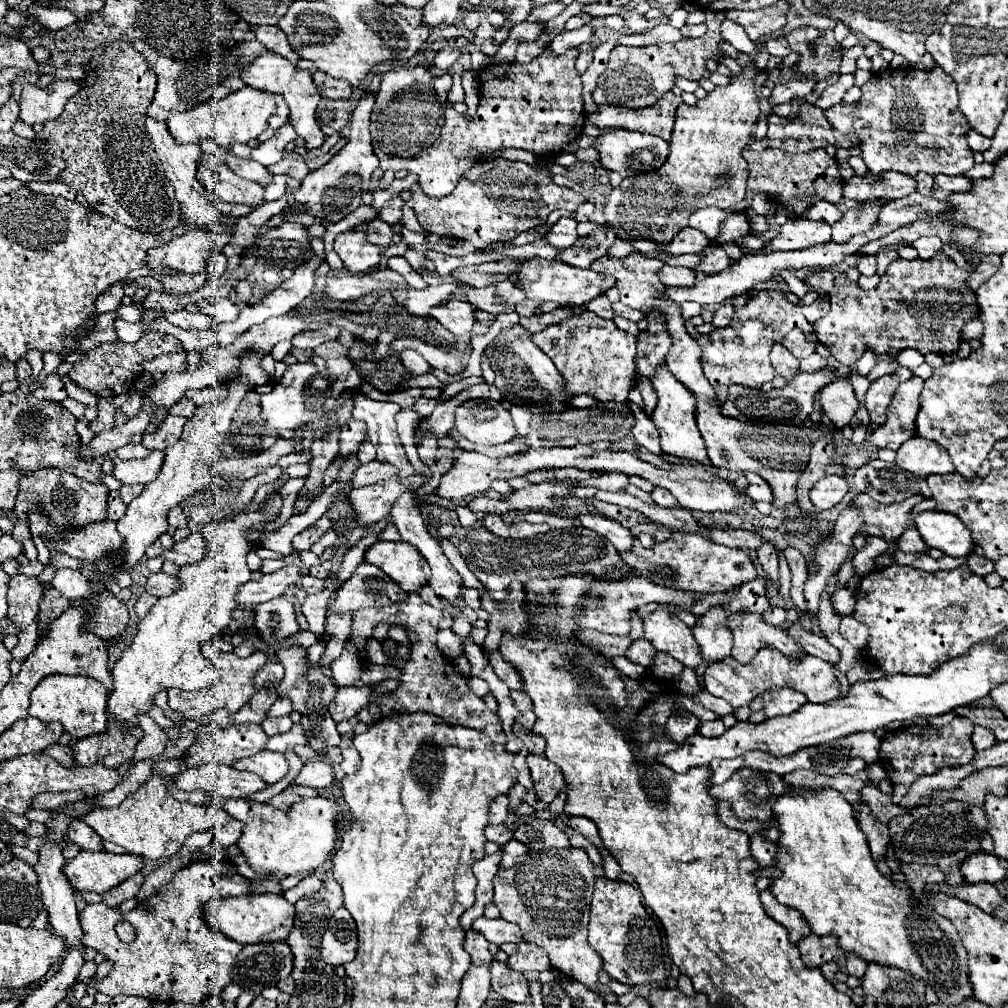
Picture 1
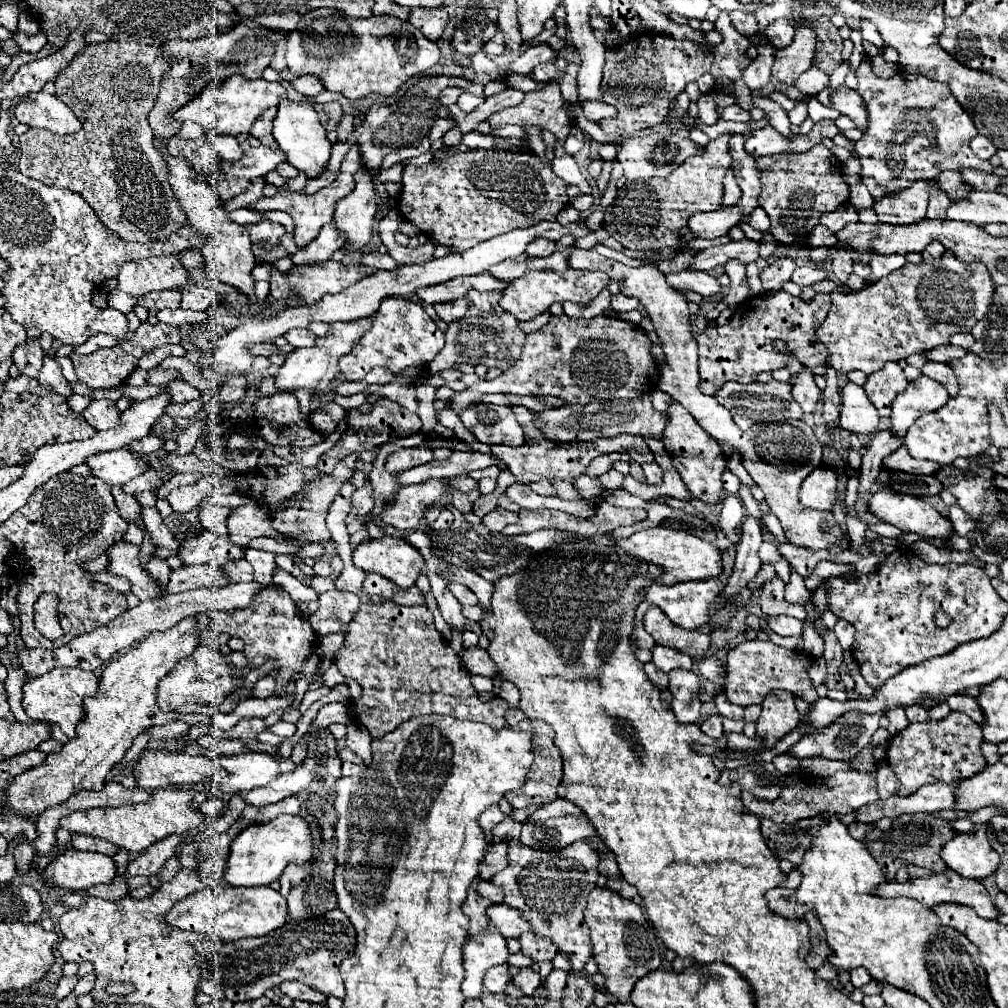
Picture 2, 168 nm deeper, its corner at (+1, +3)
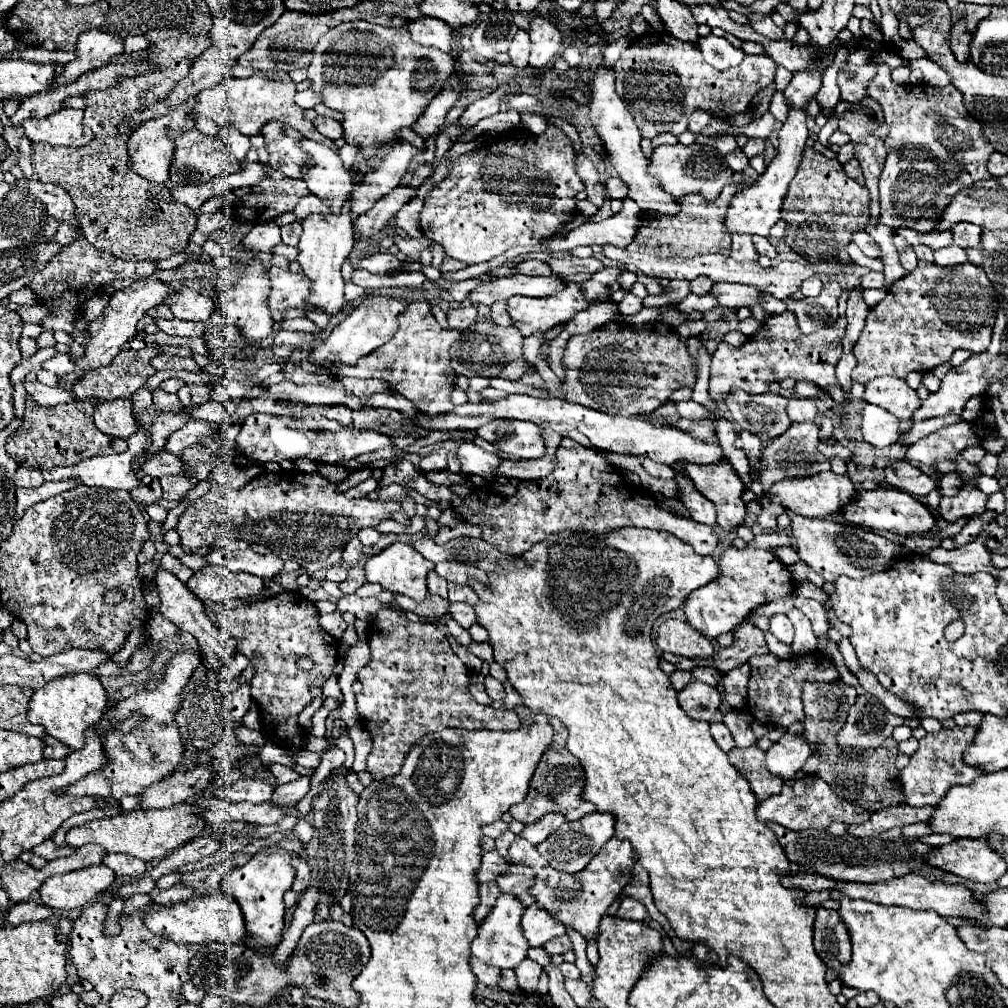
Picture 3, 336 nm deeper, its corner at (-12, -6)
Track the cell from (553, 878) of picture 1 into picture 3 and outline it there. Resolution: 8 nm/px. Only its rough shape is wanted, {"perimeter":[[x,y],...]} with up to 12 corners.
{"perimeter":[[515,837],[529,893],[563,925],[597,939],[603,913],[631,883],[637,853],[609,839],[581,873],[555,871]]}

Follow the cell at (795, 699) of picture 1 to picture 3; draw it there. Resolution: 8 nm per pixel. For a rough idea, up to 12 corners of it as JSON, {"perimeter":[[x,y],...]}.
{"perimeter":[[785,733],[767,751],[775,777],[795,779],[811,747],[801,735]]}

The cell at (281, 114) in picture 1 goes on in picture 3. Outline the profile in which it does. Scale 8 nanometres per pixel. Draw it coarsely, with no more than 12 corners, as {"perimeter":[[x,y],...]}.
{"perimeter":[[283,121],[265,123],[261,135],[269,165],[301,179],[313,163],[299,147],[305,135]]}

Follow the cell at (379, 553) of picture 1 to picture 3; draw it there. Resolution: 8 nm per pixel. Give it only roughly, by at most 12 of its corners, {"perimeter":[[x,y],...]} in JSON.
{"perimeter":[[393,543],[367,559],[365,579],[419,603],[435,565]]}

